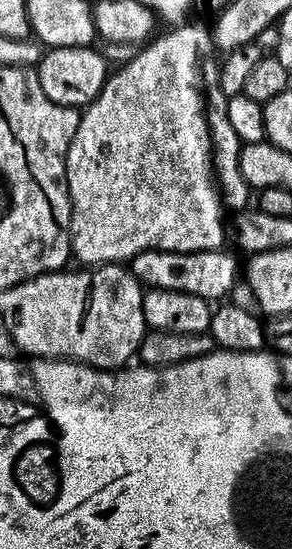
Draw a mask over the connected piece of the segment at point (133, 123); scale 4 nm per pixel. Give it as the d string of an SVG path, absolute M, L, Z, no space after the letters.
M180 24L172 30L169 34L161 33L158 37L155 37L152 41L149 41L147 45L143 47L138 53L135 54L128 62L123 63L119 67L120 70L111 75L108 79L108 83L102 88L100 95L95 98L89 106L83 107L80 123L78 128L74 132L74 140L70 140L70 148L68 149L68 155L66 156L66 180L68 181L68 195L72 201L72 254L74 255L77 263L83 264L85 267L91 268L93 266L102 266L105 264L124 264L127 263L135 254L141 254L147 250L173 250L174 252L186 252L187 254L193 254L194 252L202 252L203 250L219 250L225 245L226 242L226 218L224 222L224 202L232 209L232 212L239 212L249 205L248 194L250 195L250 187L248 181L244 179L242 172L240 171L240 152L242 149L242 143L238 135L234 130L230 120L228 119L228 99L229 95L222 92L220 87L220 62L218 61L217 51L214 49L214 38L208 35L208 30L204 26L188 26L189 24Z

